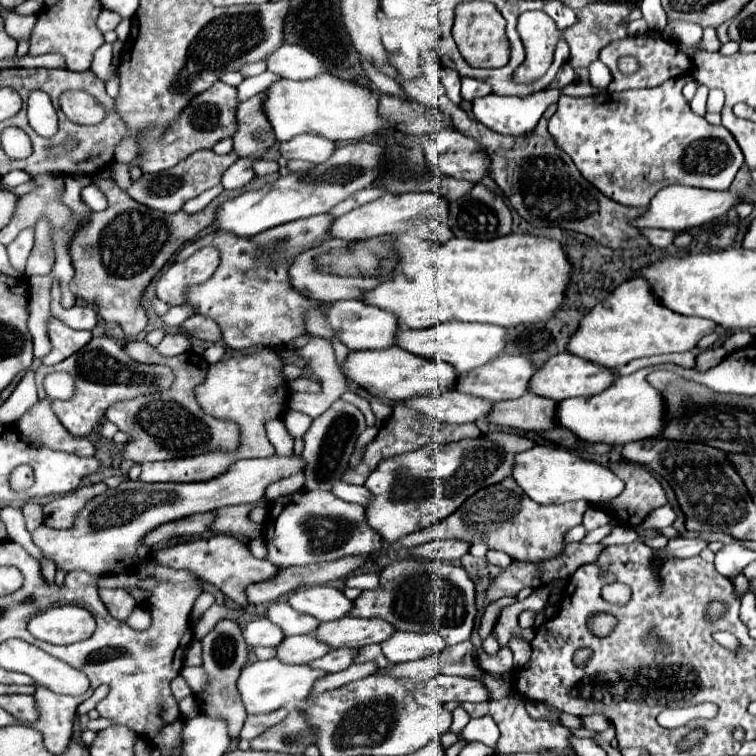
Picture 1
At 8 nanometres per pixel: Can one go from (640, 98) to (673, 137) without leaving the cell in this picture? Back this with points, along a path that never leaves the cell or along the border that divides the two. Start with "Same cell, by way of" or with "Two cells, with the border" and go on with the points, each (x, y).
Same cell, by way of (653, 119)

